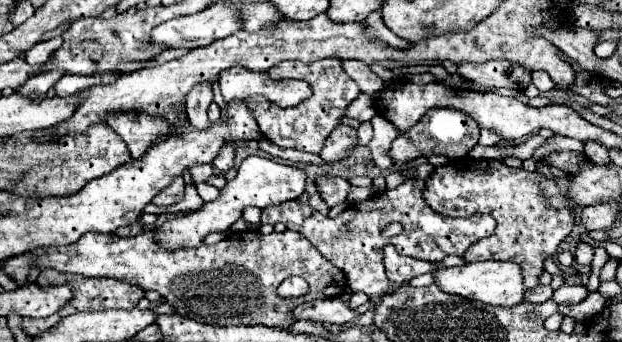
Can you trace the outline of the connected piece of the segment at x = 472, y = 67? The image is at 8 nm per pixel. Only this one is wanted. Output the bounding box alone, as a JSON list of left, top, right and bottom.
[457,60,531,90]

